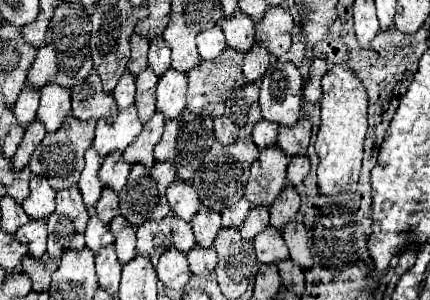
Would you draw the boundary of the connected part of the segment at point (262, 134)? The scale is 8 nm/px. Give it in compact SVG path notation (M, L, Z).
M258 121L254 131L252 131L252 141L256 143L258 149L266 149L268 145L276 145L276 137L278 137L278 127L274 123L268 121Z

